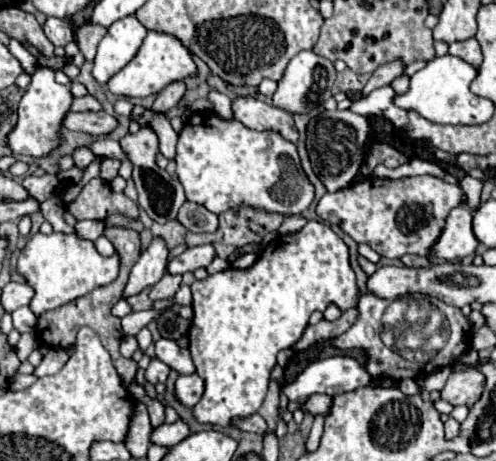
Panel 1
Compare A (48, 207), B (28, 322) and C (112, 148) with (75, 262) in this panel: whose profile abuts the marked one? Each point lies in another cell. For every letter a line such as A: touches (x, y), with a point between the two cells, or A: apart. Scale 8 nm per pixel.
A: touches (63, 231)
B: touches (32, 312)
C: apart

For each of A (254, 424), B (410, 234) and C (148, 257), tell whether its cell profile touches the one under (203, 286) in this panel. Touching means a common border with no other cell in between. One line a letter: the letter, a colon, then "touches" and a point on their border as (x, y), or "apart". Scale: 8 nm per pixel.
A: touches (241, 417)
B: touches (325, 221)
C: apart

